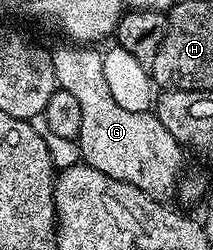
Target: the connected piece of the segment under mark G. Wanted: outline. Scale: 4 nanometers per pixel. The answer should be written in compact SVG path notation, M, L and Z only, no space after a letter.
M65 45L52 48L55 77L60 90L72 93L79 101L83 125L75 140L80 148L80 158L91 169L127 181L153 199L169 201L177 191L177 178L181 175L181 144L163 129L163 121L152 110L131 113L121 108L111 97L111 88L103 73L102 52L89 45Z

